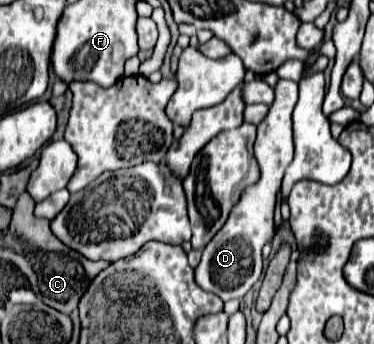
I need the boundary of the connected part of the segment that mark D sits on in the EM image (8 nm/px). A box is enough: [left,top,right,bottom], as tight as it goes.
[194,80,298,302]

